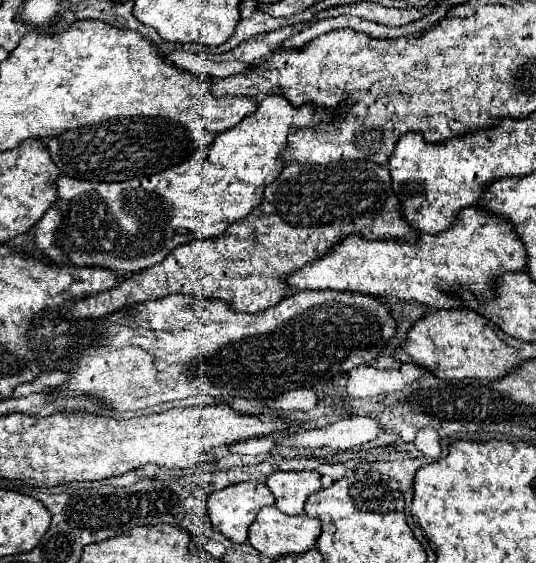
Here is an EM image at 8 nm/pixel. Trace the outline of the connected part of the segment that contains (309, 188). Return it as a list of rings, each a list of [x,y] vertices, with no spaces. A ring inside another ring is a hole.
[[[333,162],[327,166],[303,166],[303,164],[287,164],[273,184],[265,188],[263,202],[251,210],[245,218],[229,224],[229,228],[211,240],[195,240],[183,246],[177,246],[161,264],[155,264],[147,270],[135,272],[119,286],[85,296],[77,300],[69,310],[61,312],[65,320],[81,320],[81,318],[103,318],[113,314],[115,310],[123,310],[127,306],[165,298],[169,294],[191,294],[201,300],[223,300],[231,306],[233,312],[259,312],[265,310],[279,300],[283,300],[287,286],[287,276],[309,260],[317,260],[335,244],[339,244],[347,234],[361,232],[369,240],[379,238],[399,238],[415,242],[419,232],[411,228],[401,214],[401,206],[397,196],[391,190],[391,176],[385,168],[371,162]]]

